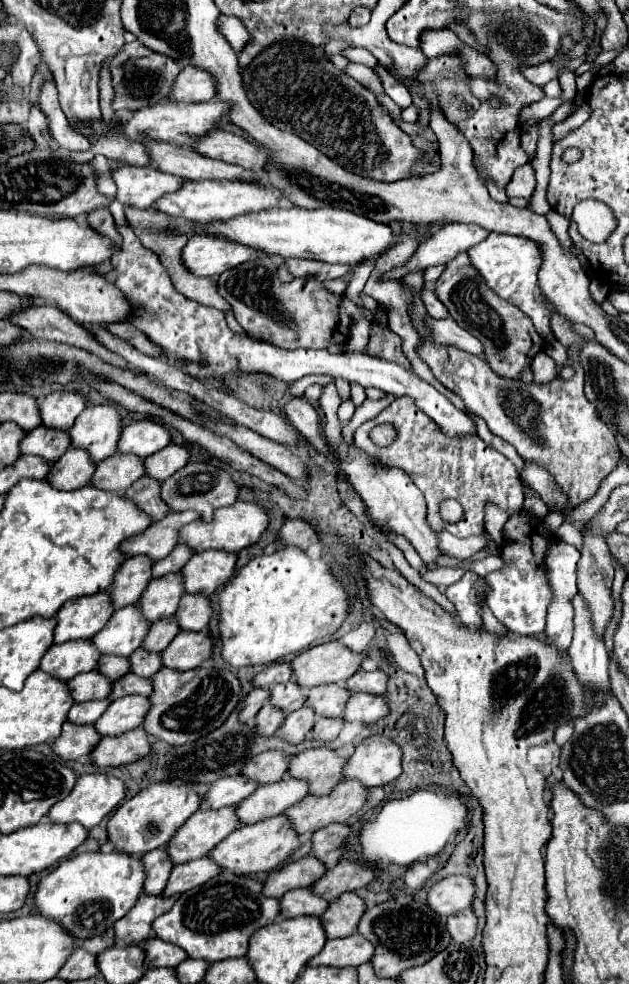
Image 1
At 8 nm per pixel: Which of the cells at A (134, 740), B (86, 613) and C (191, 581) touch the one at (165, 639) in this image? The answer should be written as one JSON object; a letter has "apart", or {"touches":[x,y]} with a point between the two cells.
{"A":"apart","B":"apart","C":"apart"}

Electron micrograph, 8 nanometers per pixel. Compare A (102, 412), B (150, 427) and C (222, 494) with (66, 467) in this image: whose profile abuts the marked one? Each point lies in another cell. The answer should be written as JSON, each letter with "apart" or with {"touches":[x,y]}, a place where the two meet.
{"A":{"touches":[87,450]},"B":"apart","C":"apart"}

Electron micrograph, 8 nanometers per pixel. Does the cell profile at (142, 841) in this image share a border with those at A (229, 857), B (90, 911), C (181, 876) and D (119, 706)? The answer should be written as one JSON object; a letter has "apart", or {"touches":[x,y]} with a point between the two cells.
{"A":"apart","B":{"touches":[128,853]},"C":"apart","D":"apart"}

